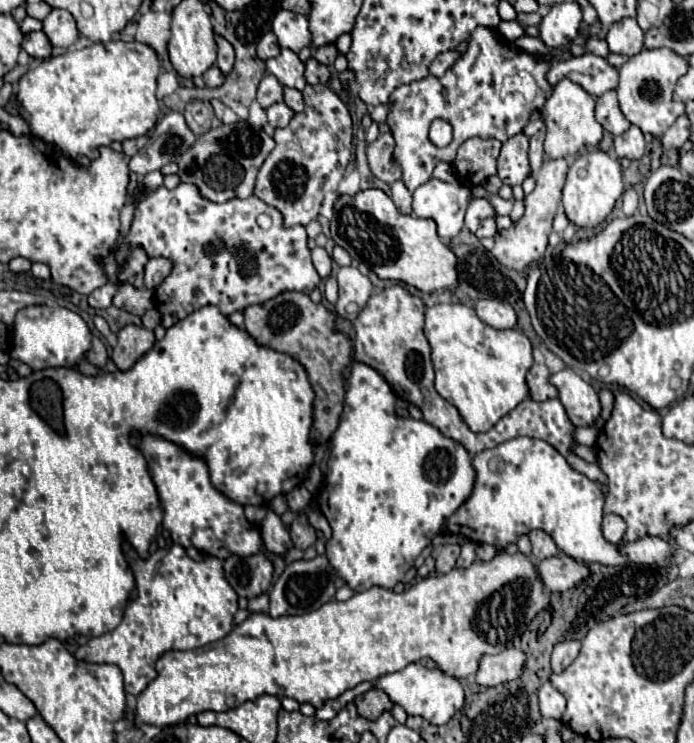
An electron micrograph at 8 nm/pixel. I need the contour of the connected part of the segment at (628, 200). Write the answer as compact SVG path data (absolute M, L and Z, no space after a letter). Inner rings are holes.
M633 189L625 191L625 195L623 195L623 213L625 213L625 215L633 215L633 213L637 211L637 199L635 199L635 197L637 197L637 195L635 195Z

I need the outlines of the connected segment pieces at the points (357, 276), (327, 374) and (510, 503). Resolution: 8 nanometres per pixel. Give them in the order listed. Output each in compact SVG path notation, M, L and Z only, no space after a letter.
M341 267L337 273L337 281L339 281L339 301L335 305L335 313L341 319L353 321L365 307L373 285L355 267Z
M285 291L261 305L251 305L243 311L243 315L249 335L259 345L289 353L305 367L315 391L311 441L313 445L327 443L331 435L337 431L339 417L343 413L345 389L343 389L341 373L349 363L349 353L351 353L349 337L345 333L333 331L333 315L321 303L313 303L307 293L299 293L299 291Z
M515 437L513 441L497 445L497 449L477 453L473 467L477 471L475 489L465 505L445 521L449 533L461 533L469 541L505 547L517 543L521 535L533 529L545 529L565 555L583 563L611 567L637 563L665 569L675 557L675 545L661 537L641 537L617 545L609 543L601 531L605 503L601 487L571 469L565 457L545 441Z

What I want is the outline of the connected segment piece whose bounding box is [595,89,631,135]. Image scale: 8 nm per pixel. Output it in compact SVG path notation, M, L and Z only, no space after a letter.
M613 89L603 93L601 97L597 97L595 117L603 125L603 129L613 133L613 135L621 135L621 133L625 133L625 129L631 127L631 123L625 121L621 107L617 105L617 93Z

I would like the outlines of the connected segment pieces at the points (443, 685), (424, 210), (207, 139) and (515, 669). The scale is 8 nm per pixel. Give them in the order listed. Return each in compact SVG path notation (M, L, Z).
M409 663L401 671L379 677L375 681L375 687L383 689L393 703L401 705L407 711L407 715L419 715L433 725L445 725L465 705L465 693L459 679L445 675L437 667L427 669L419 663Z
M431 179L415 189L413 213L423 219L433 219L441 239L453 239L463 229L469 201L471 191L465 185Z
M239 121L235 125L219 123L209 133L199 137L189 153L181 155L177 175L183 183L193 183L209 201L225 203L233 197L243 199L253 195L255 177L273 147L273 137L269 137L263 129L251 127L247 121Z
M507 649L503 653L483 657L479 671L475 675L475 681L485 687L509 683L523 675L525 663L527 663L527 657L519 649Z

